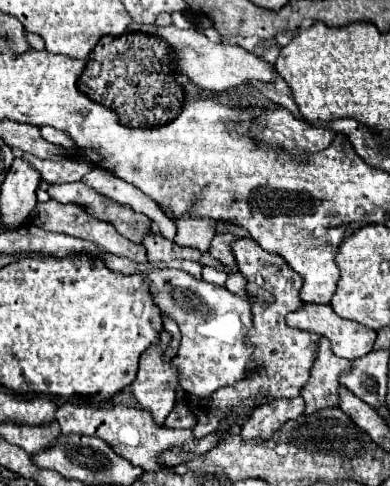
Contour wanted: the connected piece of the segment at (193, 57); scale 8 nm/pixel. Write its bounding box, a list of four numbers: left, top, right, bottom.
[128,23,274,91]

